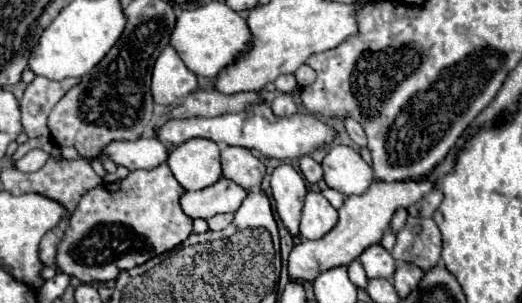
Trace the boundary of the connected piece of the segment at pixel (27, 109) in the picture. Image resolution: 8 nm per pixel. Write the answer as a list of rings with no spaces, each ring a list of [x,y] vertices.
[[[36,76],[24,90],[24,96],[20,100],[20,112],[22,112],[22,126],[24,132],[30,138],[48,134],[46,118],[50,110],[56,106],[56,102],[74,86],[78,84],[78,78],[66,78],[60,82],[48,80],[44,76]]]

